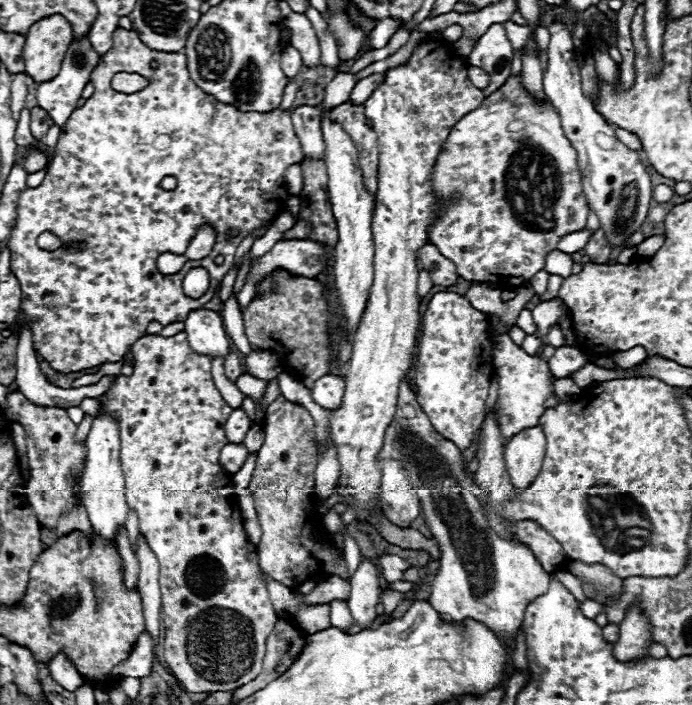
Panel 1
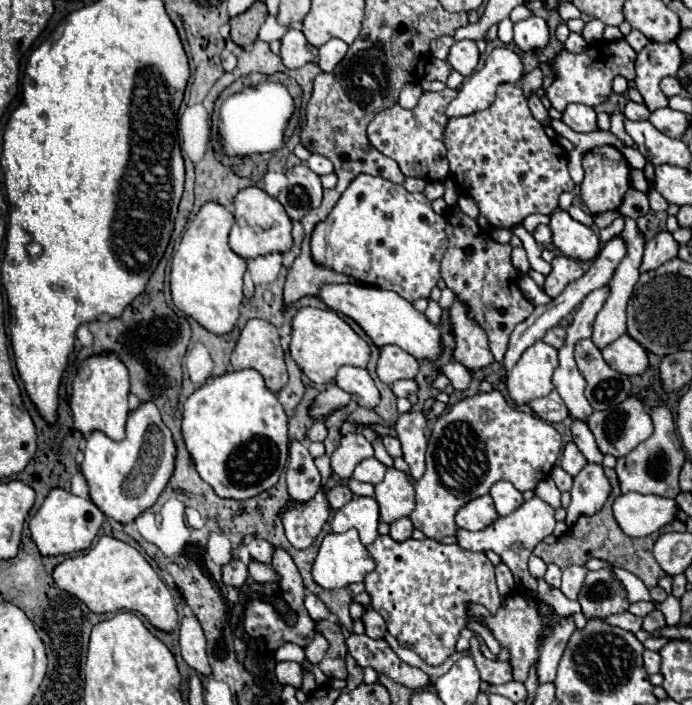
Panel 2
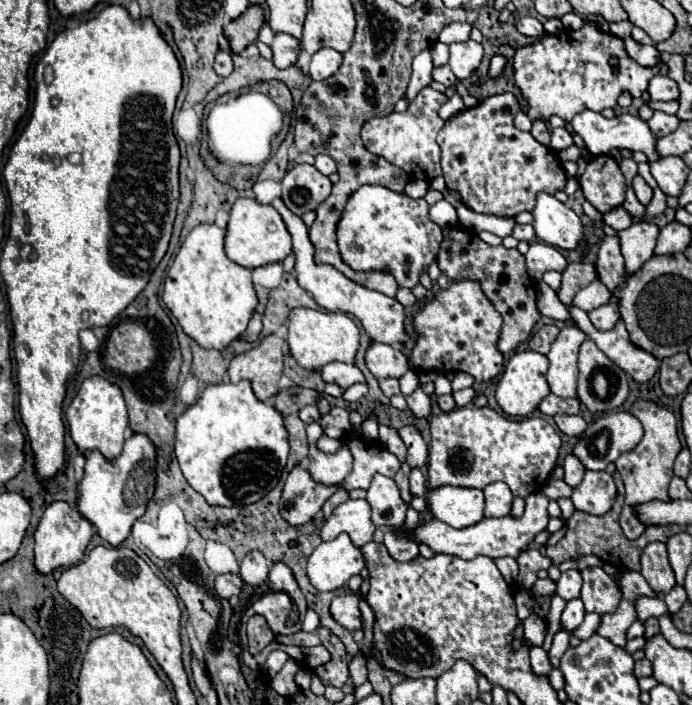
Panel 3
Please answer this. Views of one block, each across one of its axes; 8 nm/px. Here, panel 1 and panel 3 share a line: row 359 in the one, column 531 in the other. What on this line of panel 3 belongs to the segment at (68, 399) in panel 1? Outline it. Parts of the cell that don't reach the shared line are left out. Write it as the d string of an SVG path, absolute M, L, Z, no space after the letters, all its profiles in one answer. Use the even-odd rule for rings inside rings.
M522 16L522 18L516 22L516 28L518 28L520 34L532 36L532 38L538 38L538 36L544 34L542 24L540 24L536 18L532 18L532 16Z

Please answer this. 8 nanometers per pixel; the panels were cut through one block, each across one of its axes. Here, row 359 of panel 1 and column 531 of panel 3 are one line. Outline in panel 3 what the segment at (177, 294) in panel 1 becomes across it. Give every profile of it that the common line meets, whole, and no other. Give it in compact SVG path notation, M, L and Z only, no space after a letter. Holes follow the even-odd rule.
M584 20L580 30L562 28L556 34L544 34L534 44L516 48L514 84L526 100L528 118L532 122L550 120L550 116L560 116L570 122L582 110L602 112L604 108L614 108L622 92L640 98L646 92L650 78L662 74L664 66L664 62L658 62L652 68L640 66L630 60L620 38L602 32L592 20ZM610 56L618 56L618 74L614 74L608 64Z

